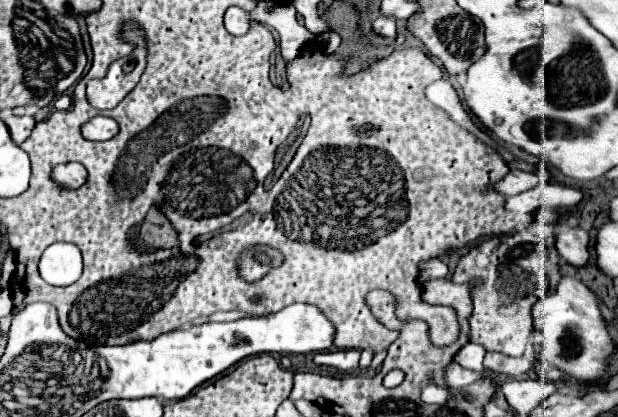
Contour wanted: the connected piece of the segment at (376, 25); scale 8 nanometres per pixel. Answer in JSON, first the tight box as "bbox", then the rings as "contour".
{"bbox":[372,17,396,37],"contour":[[[378,17],[378,19],[372,23],[372,33],[380,35],[380,37],[396,37],[396,23],[394,23],[394,19]]]}

